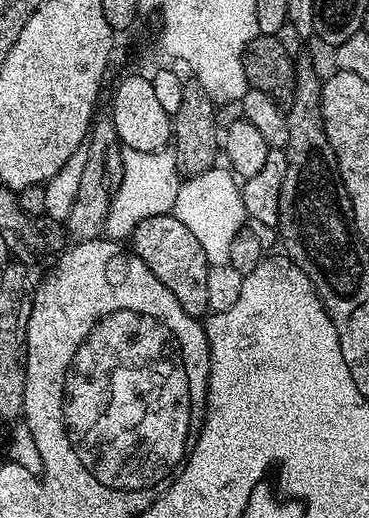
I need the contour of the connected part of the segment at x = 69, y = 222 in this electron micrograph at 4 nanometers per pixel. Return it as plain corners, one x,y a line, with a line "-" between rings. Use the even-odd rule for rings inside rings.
110,118
99,119
96,131
88,144
89,155
86,157
84,178
80,178
80,190
76,196
76,202
72,202
72,214
64,222
65,231
71,236
71,241
85,242
97,240
103,235
106,226
106,216
110,213
112,190
117,188
122,180
122,153
123,145
118,139
114,129
114,121
-
98,128
98,133
97,132
-
70,231
70,232
69,232

